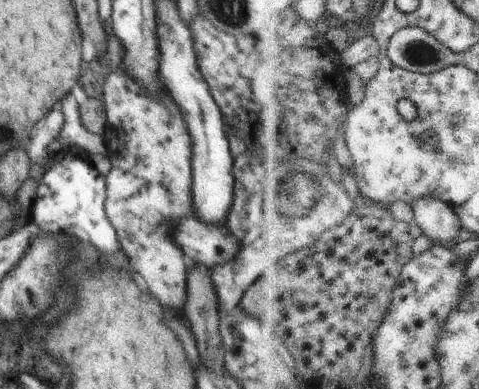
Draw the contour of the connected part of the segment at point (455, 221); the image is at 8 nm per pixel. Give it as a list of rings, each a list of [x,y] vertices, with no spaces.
[[[420,198],[414,202],[413,208],[416,214],[415,223],[422,229],[423,235],[439,244],[452,242],[462,234],[463,221],[442,198]]]

